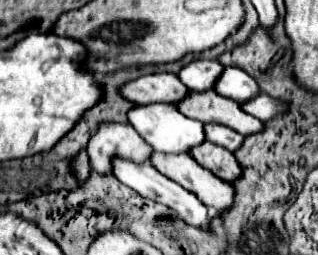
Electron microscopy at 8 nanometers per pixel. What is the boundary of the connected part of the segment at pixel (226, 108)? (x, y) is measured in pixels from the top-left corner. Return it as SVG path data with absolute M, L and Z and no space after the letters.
M212 89L190 91L182 101L176 103L178 111L200 123L220 123L242 135L258 133L264 123L256 117L248 117L240 105L228 97L220 97Z

